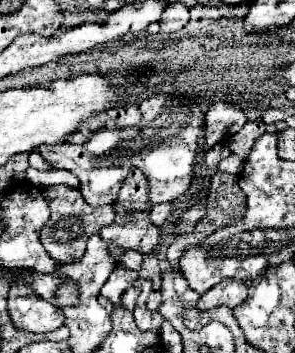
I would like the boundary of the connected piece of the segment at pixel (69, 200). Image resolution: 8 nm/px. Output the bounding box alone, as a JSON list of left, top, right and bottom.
[40,185,114,265]

